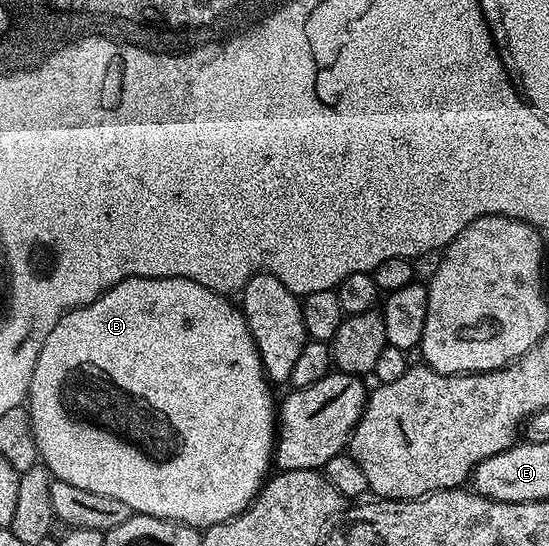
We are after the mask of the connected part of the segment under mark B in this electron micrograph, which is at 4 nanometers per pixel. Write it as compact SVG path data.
M128 275L92 303L65 313L61 321L53 325L49 337L45 337L45 345L41 345L37 365L33 369L31 390L27 392L25 400L25 406L31 413L33 437L37 441L42 466L48 467L54 478L69 481L69 485L77 485L77 489L125 501L125 505L129 505L131 512L137 515L173 519L196 529L206 529L240 515L255 500L273 467L277 399L271 396L272 384L263 371L259 350L249 333L242 310L236 304L234 307L231 301L226 295L205 289L205 285L197 285L197 281L181 277L146 279Z

